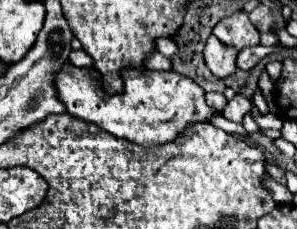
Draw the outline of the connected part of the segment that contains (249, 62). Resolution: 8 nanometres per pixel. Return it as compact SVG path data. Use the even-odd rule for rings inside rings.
M255 46L255 48L243 48L237 54L237 68L241 70L251 70L263 56L275 52L275 48L265 48L265 46Z

